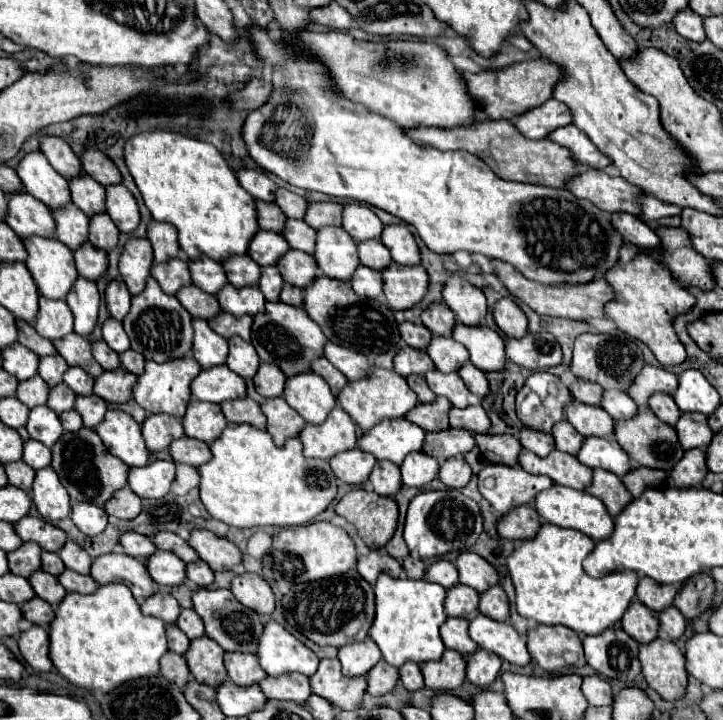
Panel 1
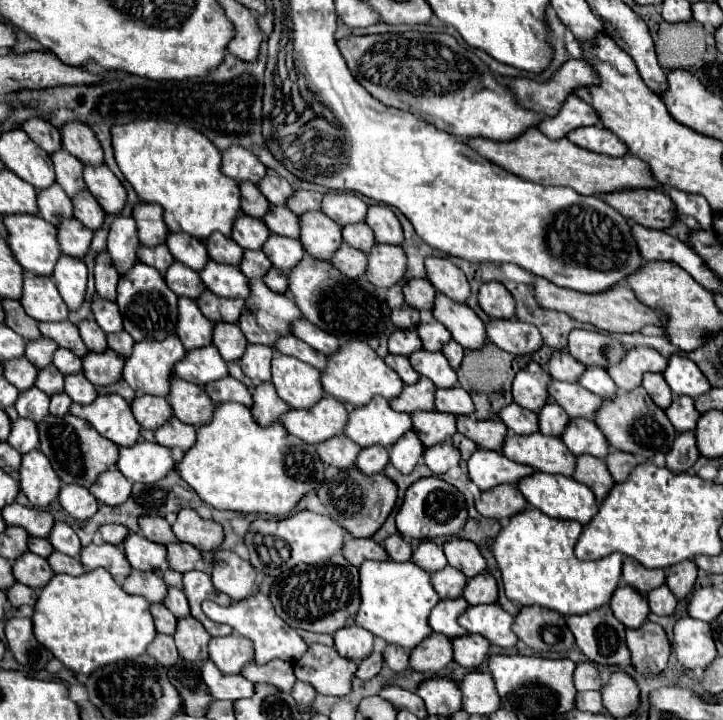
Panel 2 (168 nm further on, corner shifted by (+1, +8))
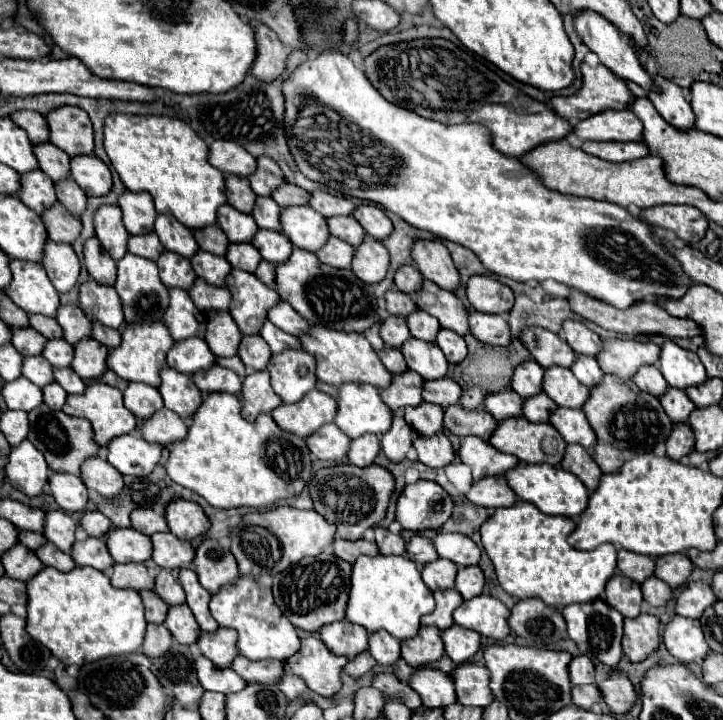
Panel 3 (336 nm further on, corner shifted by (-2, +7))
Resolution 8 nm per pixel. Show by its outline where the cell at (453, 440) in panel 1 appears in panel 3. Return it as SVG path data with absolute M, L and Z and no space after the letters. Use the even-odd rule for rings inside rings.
M424 401L422 405L406 407L404 409L404 419L412 429L416 429L416 433L436 435L438 431L442 431L444 411L442 411L440 405L430 405L430 403Z

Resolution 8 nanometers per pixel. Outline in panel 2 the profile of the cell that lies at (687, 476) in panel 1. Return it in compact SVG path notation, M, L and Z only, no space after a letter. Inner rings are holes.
M693 432L679 434L673 442L673 448L667 452L667 468L671 472L687 472L693 468L699 456L701 454L697 450L695 434Z

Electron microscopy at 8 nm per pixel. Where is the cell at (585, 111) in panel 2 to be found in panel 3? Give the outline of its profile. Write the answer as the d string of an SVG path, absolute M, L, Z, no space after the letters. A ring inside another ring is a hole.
M602 111L594 117L588 117L584 121L578 121L578 125L574 125L574 137L578 137L580 141L642 141L642 121L632 113L632 111Z

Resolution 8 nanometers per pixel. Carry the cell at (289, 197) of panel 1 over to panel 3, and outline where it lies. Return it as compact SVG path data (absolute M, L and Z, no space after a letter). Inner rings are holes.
M258 157L256 165L258 165L256 171L248 177L250 187L256 195L270 195L278 185L284 183L280 167L270 157Z

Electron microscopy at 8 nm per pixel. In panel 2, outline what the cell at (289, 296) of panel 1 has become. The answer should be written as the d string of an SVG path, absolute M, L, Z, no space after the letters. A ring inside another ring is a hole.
M271 268L271 270L265 274L263 282L265 282L271 290L275 290L275 292L279 292L279 294L285 294L287 288L289 288L289 276L283 274L283 272L279 272L277 268Z

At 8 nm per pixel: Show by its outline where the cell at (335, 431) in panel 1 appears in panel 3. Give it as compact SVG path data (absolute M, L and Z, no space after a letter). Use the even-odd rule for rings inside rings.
M312 389L310 393L306 393L306 397L302 397L302 401L294 403L294 405L282 403L270 415L274 417L278 427L282 427L294 435L308 437L314 431L318 431L318 427L322 427L324 423L334 421L336 401L330 395L326 395L318 389Z

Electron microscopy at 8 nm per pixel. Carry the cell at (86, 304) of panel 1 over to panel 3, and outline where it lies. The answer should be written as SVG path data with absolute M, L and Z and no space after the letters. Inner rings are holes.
M46 241L46 253L42 257L42 267L48 273L48 279L56 287L58 293L70 291L80 275L80 261L72 249L72 245L66 243L54 243Z

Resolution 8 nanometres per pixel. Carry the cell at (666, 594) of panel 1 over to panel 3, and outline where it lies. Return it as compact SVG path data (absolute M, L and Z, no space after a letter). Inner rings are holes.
M626 549L618 551L618 571L638 583L642 583L646 577L654 575L654 559L650 557L638 557L638 553L630 553Z

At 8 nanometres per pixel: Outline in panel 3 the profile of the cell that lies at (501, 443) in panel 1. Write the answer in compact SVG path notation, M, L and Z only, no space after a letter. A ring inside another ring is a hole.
M450 405L444 413L444 427L458 437L476 435L488 441L490 433L494 431L494 425L494 417L484 409L466 409L462 405Z

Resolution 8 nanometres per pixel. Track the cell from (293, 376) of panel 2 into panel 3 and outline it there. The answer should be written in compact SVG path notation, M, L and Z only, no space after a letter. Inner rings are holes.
M284 349L268 363L270 385L284 403L296 403L314 389L316 361L304 349Z

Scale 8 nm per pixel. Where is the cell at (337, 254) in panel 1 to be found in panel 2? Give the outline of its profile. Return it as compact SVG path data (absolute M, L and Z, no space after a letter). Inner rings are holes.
M305 212L301 218L301 244L307 254L319 260L331 260L331 256L343 244L341 226L335 224L323 212Z

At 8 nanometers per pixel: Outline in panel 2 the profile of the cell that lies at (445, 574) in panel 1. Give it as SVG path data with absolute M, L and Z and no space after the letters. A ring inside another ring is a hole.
M425 540L421 542L421 546L413 552L413 558L411 558L419 568L427 570L427 572L437 572L439 568L445 568L447 566L447 558L445 558L445 552L441 546L433 544L431 540Z

